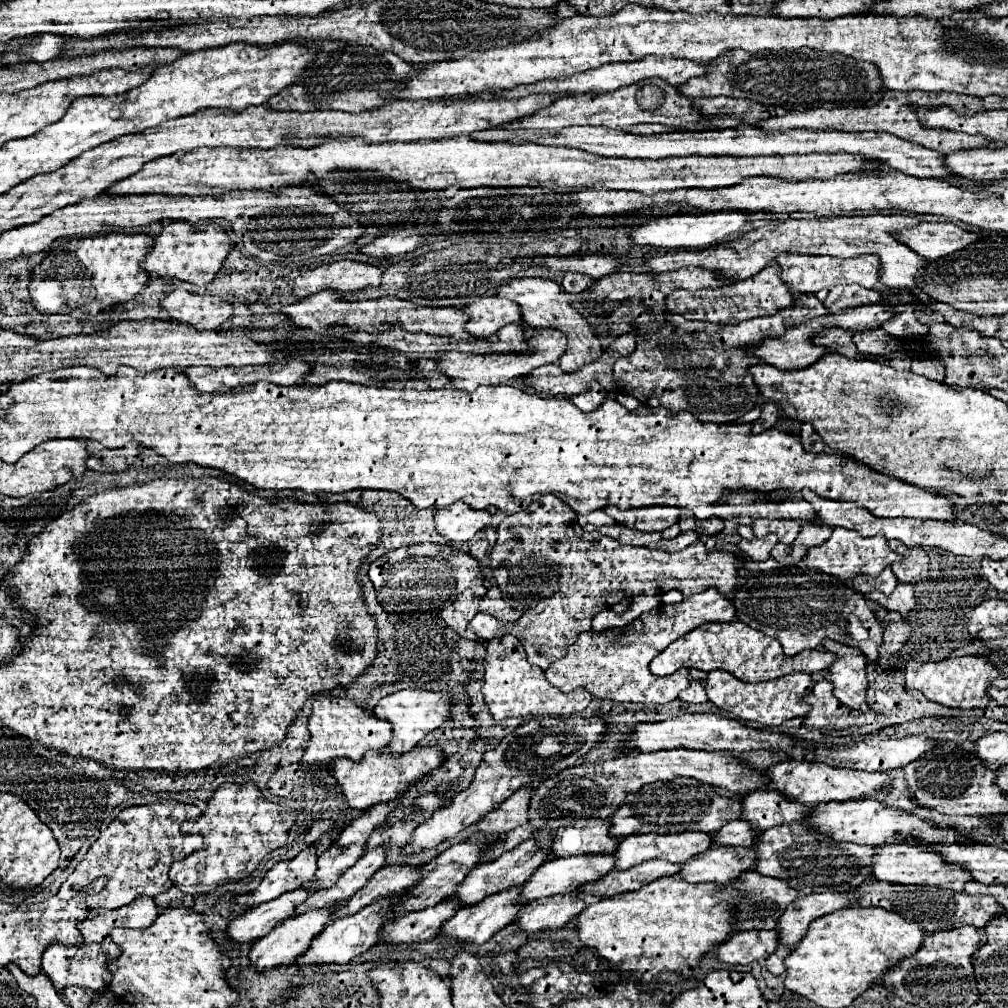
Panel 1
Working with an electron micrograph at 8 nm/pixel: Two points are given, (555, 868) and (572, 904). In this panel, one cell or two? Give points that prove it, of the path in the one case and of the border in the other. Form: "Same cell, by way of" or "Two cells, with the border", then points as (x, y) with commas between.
Two cells, with the border (523, 904), (534, 902), (536, 899), (542, 897), (551, 897), (552, 895), (575, 893), (582, 891)

